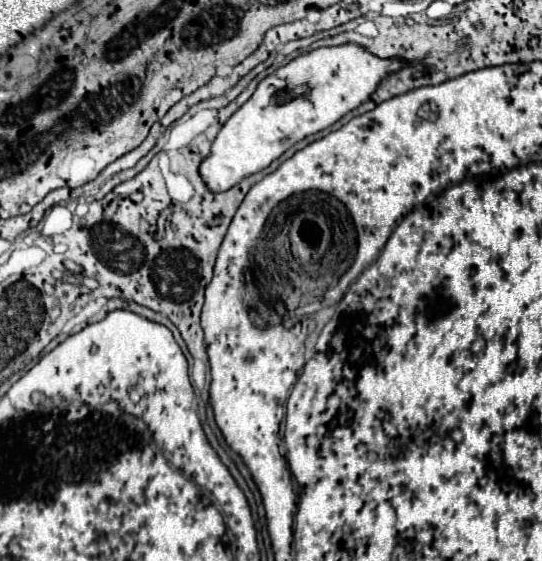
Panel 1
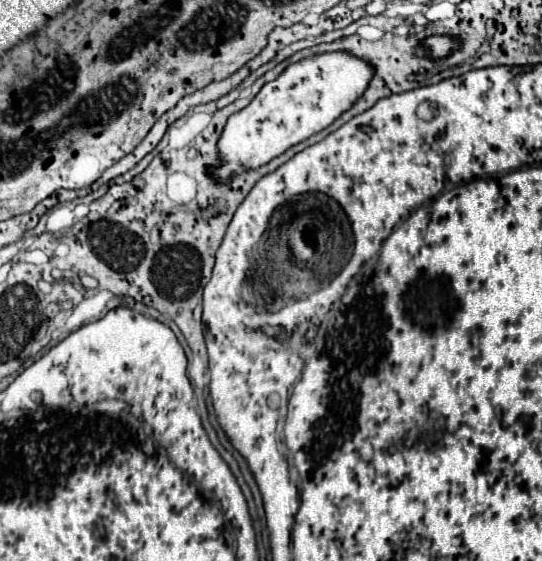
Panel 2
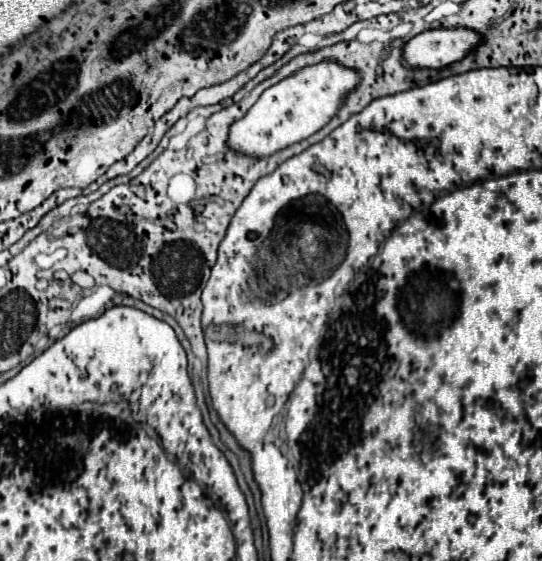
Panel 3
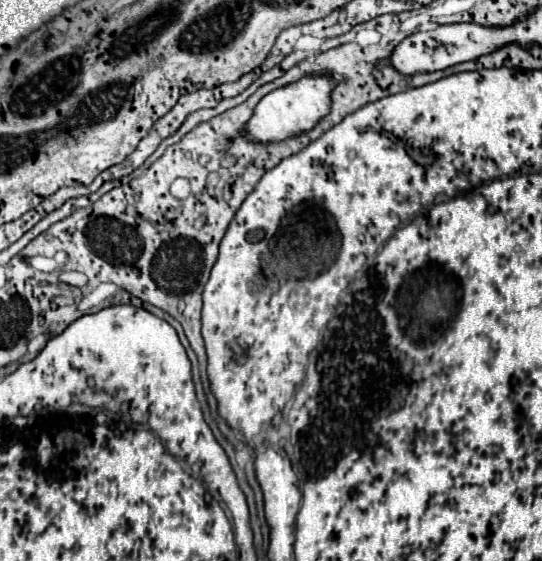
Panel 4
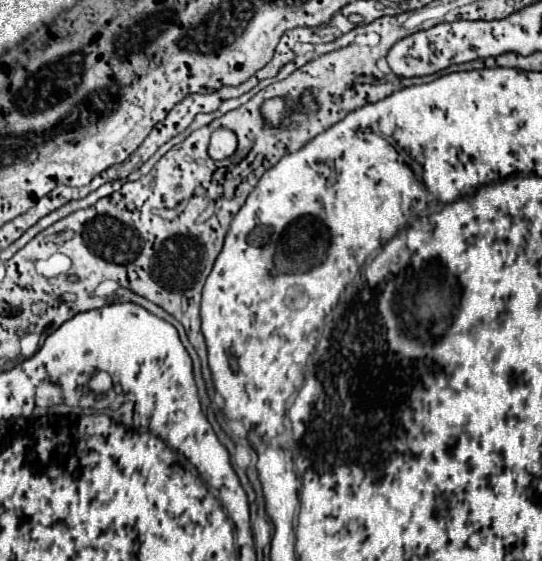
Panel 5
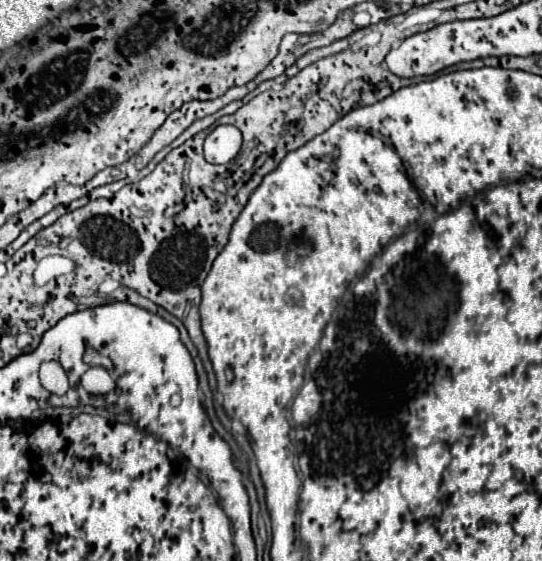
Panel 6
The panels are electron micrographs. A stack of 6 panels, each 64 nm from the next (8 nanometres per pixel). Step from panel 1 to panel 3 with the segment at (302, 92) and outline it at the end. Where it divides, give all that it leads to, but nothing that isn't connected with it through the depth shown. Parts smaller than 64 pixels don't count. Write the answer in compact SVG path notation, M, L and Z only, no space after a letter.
M320 62L298 70L296 74L268 88L248 110L248 114L232 124L228 136L230 148L252 156L270 156L288 144L312 136L336 114L340 100L344 100L344 96L358 84L358 76L354 74L356 72L336 62Z

